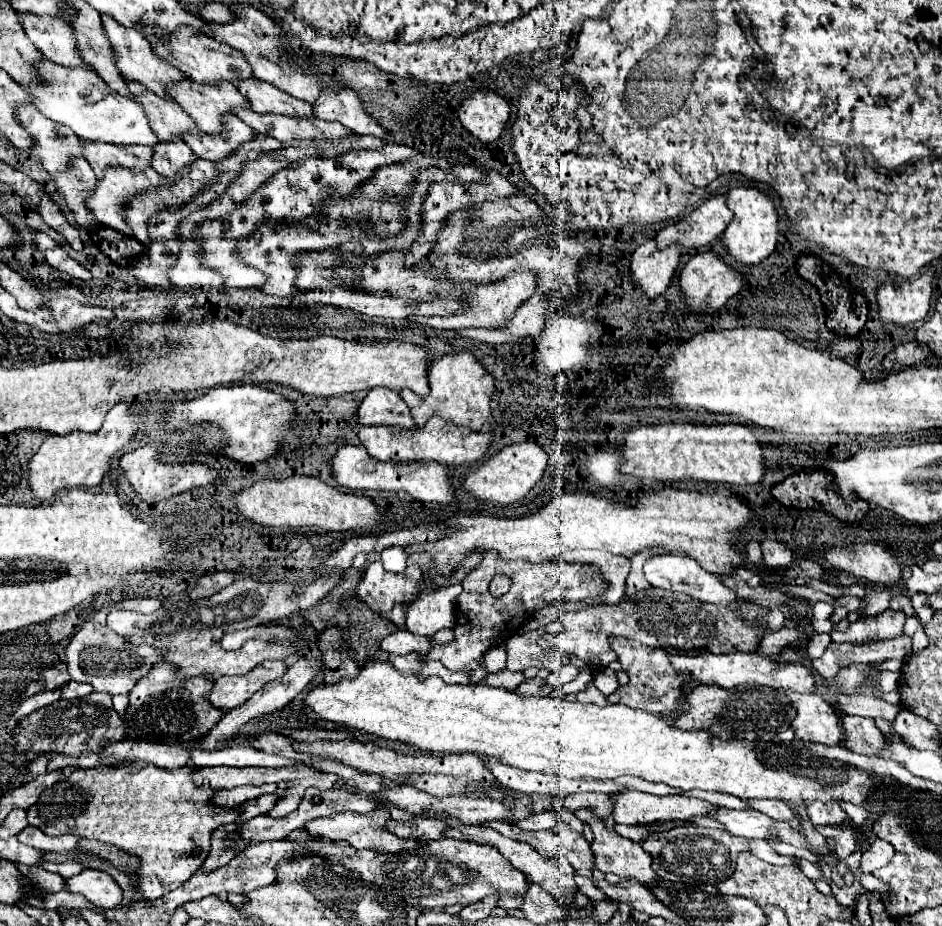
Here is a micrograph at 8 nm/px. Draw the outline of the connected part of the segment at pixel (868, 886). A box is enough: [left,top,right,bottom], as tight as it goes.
[853,869,889,899]

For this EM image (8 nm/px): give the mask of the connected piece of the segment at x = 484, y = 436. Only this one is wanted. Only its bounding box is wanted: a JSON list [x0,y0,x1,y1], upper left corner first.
[359,417,493,465]

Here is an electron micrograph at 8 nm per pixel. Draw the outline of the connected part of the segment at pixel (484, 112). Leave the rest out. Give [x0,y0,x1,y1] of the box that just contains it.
[459,93,511,143]

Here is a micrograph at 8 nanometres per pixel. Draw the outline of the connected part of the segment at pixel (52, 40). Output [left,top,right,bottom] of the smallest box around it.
[19,13,95,71]

